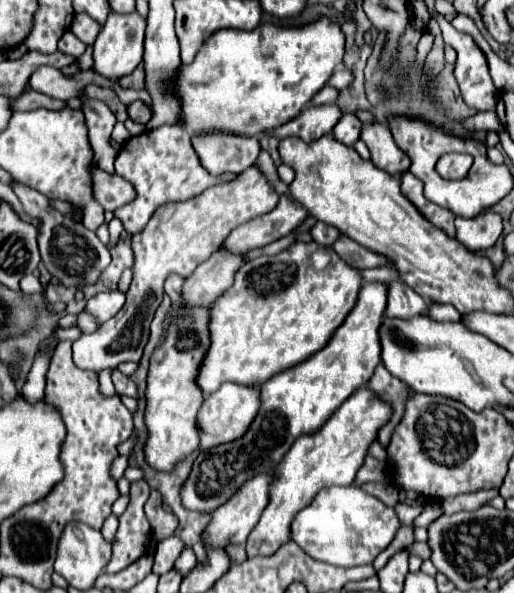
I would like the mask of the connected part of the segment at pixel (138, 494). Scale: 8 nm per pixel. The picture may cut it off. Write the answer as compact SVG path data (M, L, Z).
M133 481L129 491L129 505L119 517L119 529L113 541L113 555L105 567L105 573L119 573L137 561L149 543L151 527L145 519L143 505L149 499L149 485L145 481Z

